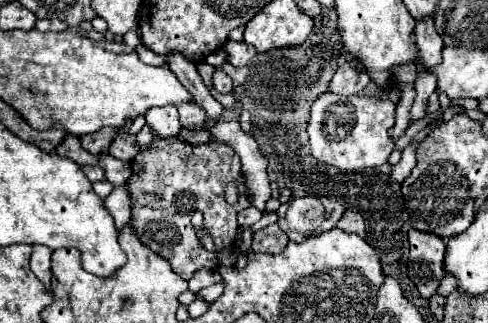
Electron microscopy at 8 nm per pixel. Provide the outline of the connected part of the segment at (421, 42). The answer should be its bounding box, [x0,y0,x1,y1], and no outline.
[413,16,443,68]

